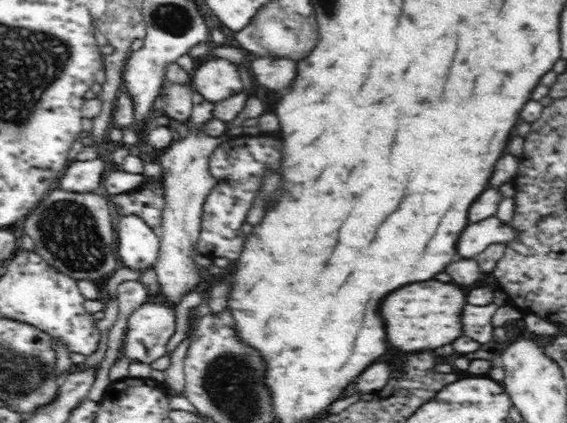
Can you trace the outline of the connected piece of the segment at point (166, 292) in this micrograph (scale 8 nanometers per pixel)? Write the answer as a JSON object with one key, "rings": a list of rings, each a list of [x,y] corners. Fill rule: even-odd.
{"rings":[[[196,90],[192,94],[192,103],[192,112],[187,120],[188,135],[184,139],[173,141],[159,160],[162,166],[164,204],[163,222],[159,229],[160,249],[154,270],[162,300],[173,307],[200,282],[200,267],[193,259],[193,254],[201,232],[203,203],[211,189],[219,181],[225,181],[211,174],[209,160],[215,148],[236,133],[227,131],[217,137],[198,133],[197,128],[213,118],[214,103],[203,98]]]}

